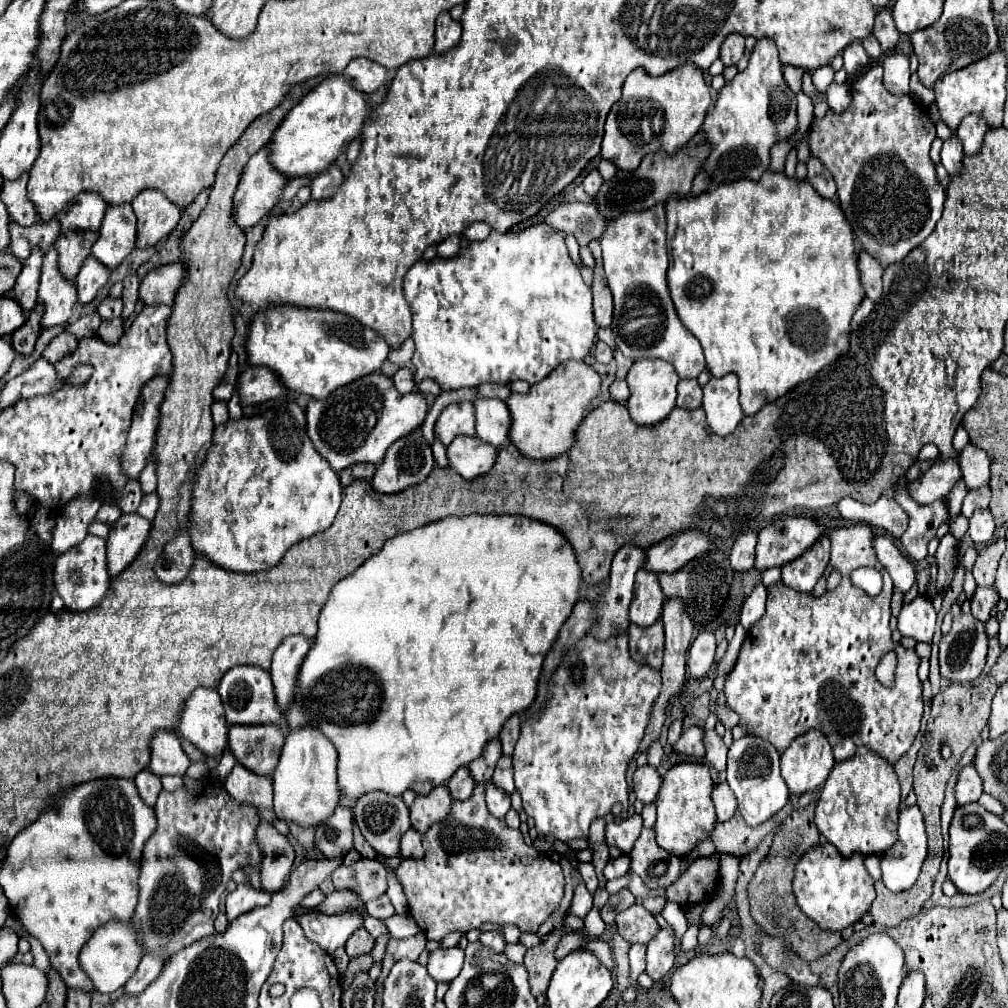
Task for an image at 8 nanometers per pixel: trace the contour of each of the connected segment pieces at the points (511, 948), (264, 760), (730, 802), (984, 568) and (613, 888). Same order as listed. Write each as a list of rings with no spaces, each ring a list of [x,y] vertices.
[[[514,943],[514,945],[506,945],[504,949],[504,955],[512,961],[512,963],[522,963],[524,959],[524,953],[526,953],[526,947],[522,943]]]
[[[232,725],[228,731],[228,749],[246,769],[258,775],[272,775],[284,739],[286,735],[278,725]]]
[[[718,783],[712,791],[712,801],[714,801],[714,807],[716,807],[716,815],[718,815],[718,821],[730,821],[736,813],[736,797],[734,793],[730,791],[730,787],[726,783]]]
[[[996,539],[994,545],[982,549],[978,553],[976,565],[974,565],[974,579],[980,587],[992,587],[994,585],[994,577],[996,577],[996,569],[998,569],[998,561],[1004,555],[1004,539]]]
[[[628,872],[626,875],[618,879],[608,881],[606,884],[606,889],[607,889],[609,896],[618,893],[621,889],[626,887],[629,883],[629,880],[630,880],[630,874]]]

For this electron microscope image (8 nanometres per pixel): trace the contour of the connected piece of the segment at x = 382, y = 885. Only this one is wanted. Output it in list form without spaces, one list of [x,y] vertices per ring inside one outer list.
[[[360,859],[354,865],[342,865],[332,873],[332,883],[336,889],[354,891],[362,905],[366,905],[386,891],[386,869],[382,869],[378,859]]]

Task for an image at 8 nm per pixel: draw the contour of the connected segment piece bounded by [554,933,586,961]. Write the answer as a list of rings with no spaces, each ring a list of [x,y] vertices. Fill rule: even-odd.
[[[566,933],[566,935],[560,939],[560,943],[556,945],[554,957],[560,961],[560,959],[564,959],[570,951],[582,947],[584,943],[586,943],[586,937],[584,937],[582,933]]]

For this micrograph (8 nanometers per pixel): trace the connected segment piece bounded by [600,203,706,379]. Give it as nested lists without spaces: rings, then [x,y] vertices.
[[[662,203],[638,211],[638,213],[626,213],[620,215],[618,219],[610,221],[606,227],[606,233],[600,241],[602,245],[602,255],[604,255],[604,269],[606,269],[606,279],[610,285],[610,291],[614,295],[614,317],[612,317],[612,333],[616,337],[618,349],[630,357],[630,359],[648,359],[648,357],[658,357],[662,361],[668,361],[674,365],[676,373],[680,379],[686,377],[698,377],[700,371],[706,367],[704,365],[704,355],[700,341],[686,329],[686,325],[680,321],[674,303],[670,299],[668,291],[668,247],[666,247],[666,207]]]

